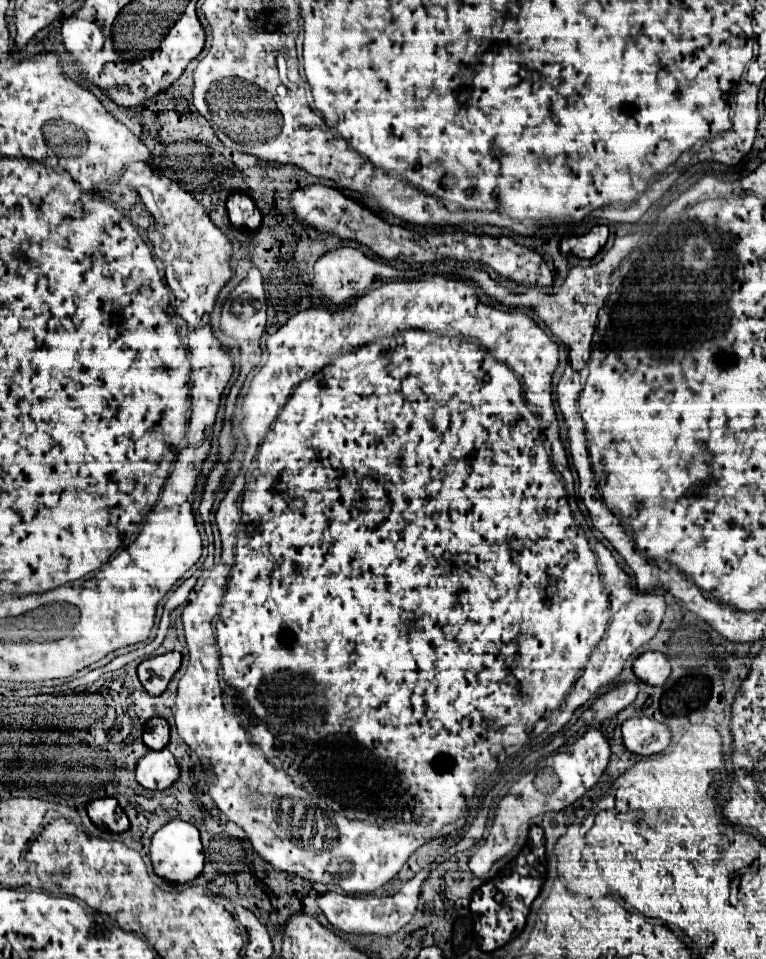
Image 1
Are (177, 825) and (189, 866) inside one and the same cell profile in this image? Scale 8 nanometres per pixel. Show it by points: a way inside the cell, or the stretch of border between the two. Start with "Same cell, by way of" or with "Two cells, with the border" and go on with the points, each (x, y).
Same cell, by way of (178, 848)

